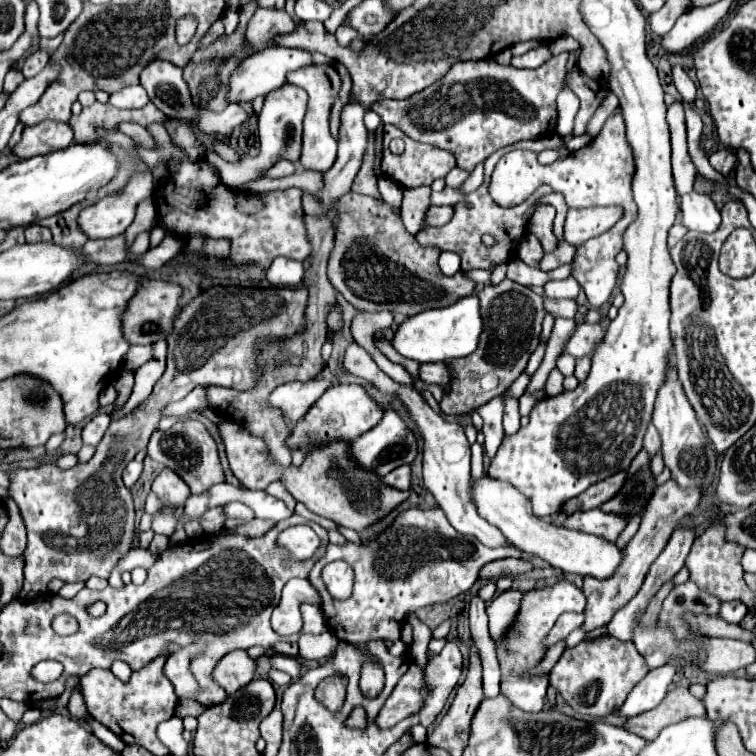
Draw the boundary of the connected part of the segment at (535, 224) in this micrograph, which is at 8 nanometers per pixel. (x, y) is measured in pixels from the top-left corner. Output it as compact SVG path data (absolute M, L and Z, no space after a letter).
M546 203L536 205L532 219L530 219L530 233L540 239L544 251L552 251L556 247L556 237L552 233L552 221L554 221L554 207Z

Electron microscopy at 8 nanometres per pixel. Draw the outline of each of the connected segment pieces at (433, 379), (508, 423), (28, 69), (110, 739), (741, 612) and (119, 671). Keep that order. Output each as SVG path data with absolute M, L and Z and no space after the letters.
M440 363L440 365L420 365L420 381L426 383L426 385L432 385L432 383L448 385L450 373L444 367L444 363Z
M506 399L504 409L504 433L514 435L520 429L520 413L518 413L518 399Z
M42 49L32 51L32 53L24 59L24 63L22 63L22 73L24 73L24 77L28 79L28 77L38 75L38 73L48 65L48 59L50 59L48 51L42 51Z
M93 718L86 719L86 723L91 727L96 737L103 741L107 746L121 753L125 747L125 743L117 735L112 733L107 727L99 723Z
M728 601L728 603L722 603L722 607L720 607L720 617L730 623L740 623L746 613L748 613L748 609L742 601Z
M114 661L114 663L112 663L112 673L126 683L126 681L130 679L130 675L132 675L132 669L130 669L130 665L126 665L126 663L122 663L122 661Z

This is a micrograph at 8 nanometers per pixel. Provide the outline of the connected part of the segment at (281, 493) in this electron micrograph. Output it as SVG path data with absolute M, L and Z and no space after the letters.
M272 481L264 491L266 491L268 495L274 495L274 497L282 499L282 501L286 503L286 507L288 507L288 509L294 509L296 499L286 491L286 487L284 487L284 483L282 483L282 481Z

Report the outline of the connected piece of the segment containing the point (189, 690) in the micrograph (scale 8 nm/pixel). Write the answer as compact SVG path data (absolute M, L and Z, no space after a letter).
M192 645L192 649L180 649L169 656L165 663L164 675L170 679L180 699L194 699L200 693L200 685L190 671L190 659L198 651L200 651L198 645Z

